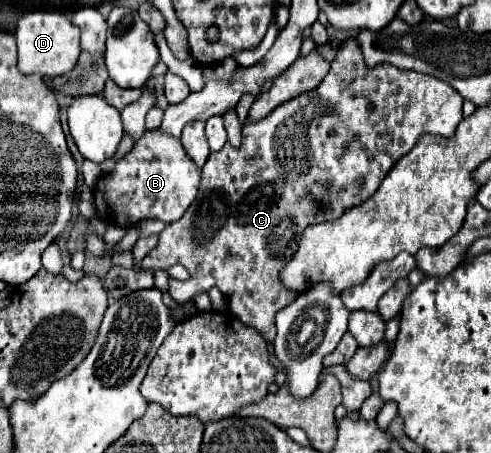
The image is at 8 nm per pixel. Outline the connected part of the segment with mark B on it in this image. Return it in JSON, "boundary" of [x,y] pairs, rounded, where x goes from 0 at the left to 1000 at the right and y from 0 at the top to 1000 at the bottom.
{"boundary":[[[324,285],[295,289],[295,298],[275,311],[271,329],[238,355],[230,377],[202,391],[189,422],[193,470],[206,488],[246,501],[271,501],[295,483],[348,492],[373,479],[393,448],[405,400],[409,373],[381,347],[365,307],[324,294]]]}

